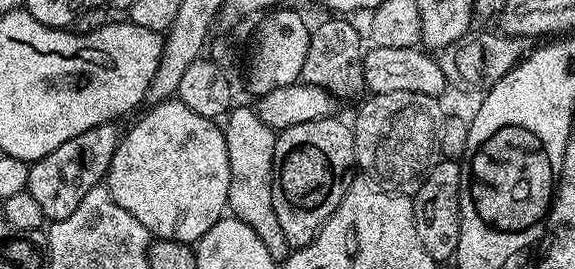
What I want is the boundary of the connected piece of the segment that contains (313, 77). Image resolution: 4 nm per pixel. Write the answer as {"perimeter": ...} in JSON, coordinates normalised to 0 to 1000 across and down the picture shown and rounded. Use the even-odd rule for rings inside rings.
{"perimeter":[[[572,59],[567,82],[558,82],[553,97],[543,100],[537,160],[534,164],[534,223],[527,223],[527,268],[522,301],[532,320],[560,320],[570,349],[579,353],[581,368],[614,364],[621,346],[635,335],[635,286],[631,283],[631,234],[635,204],[631,197],[631,167],[628,171],[628,141],[631,156],[631,126],[612,97],[612,78],[602,74],[593,59]]]}

